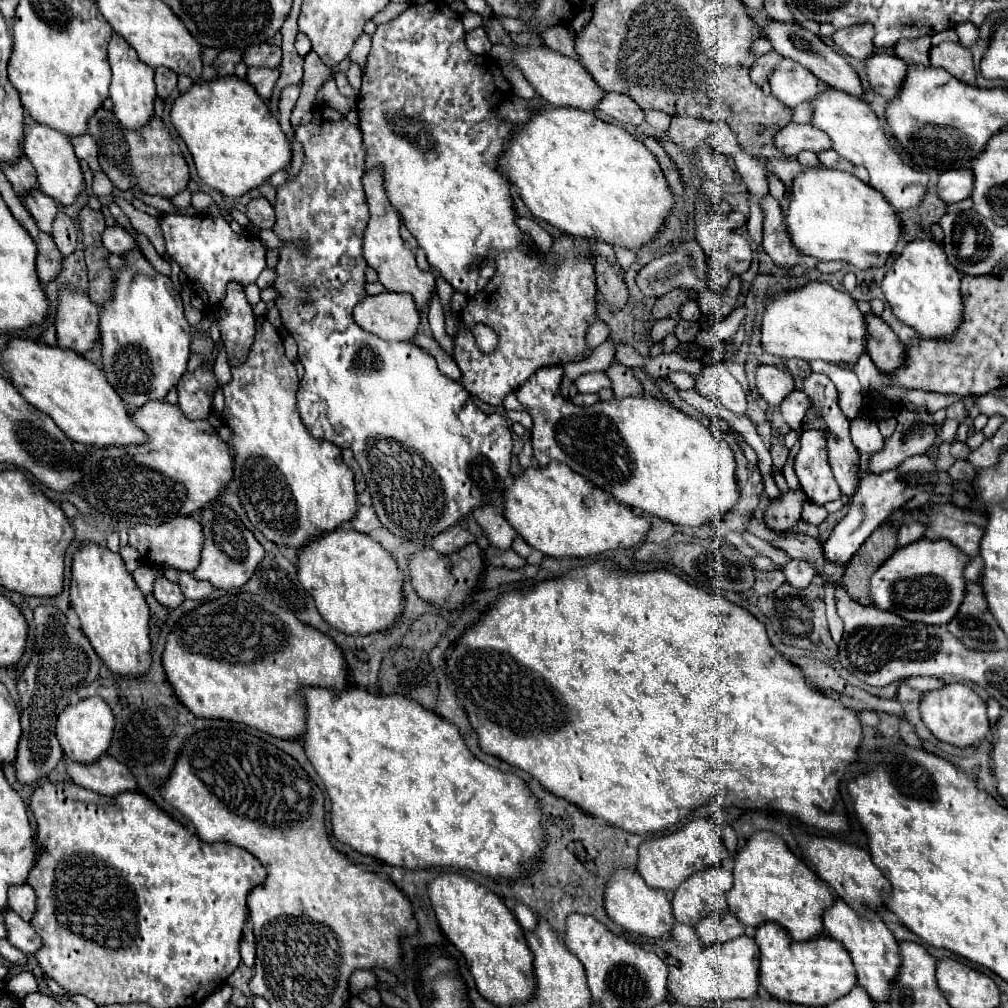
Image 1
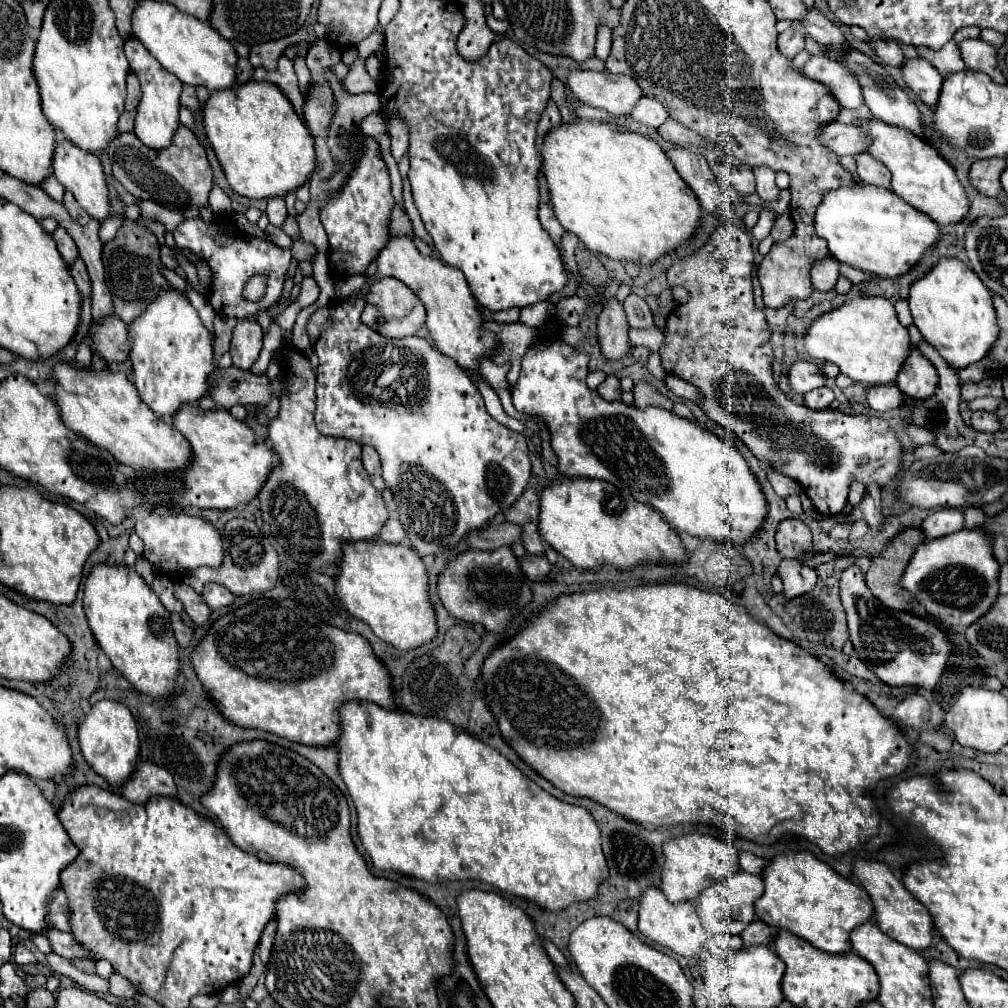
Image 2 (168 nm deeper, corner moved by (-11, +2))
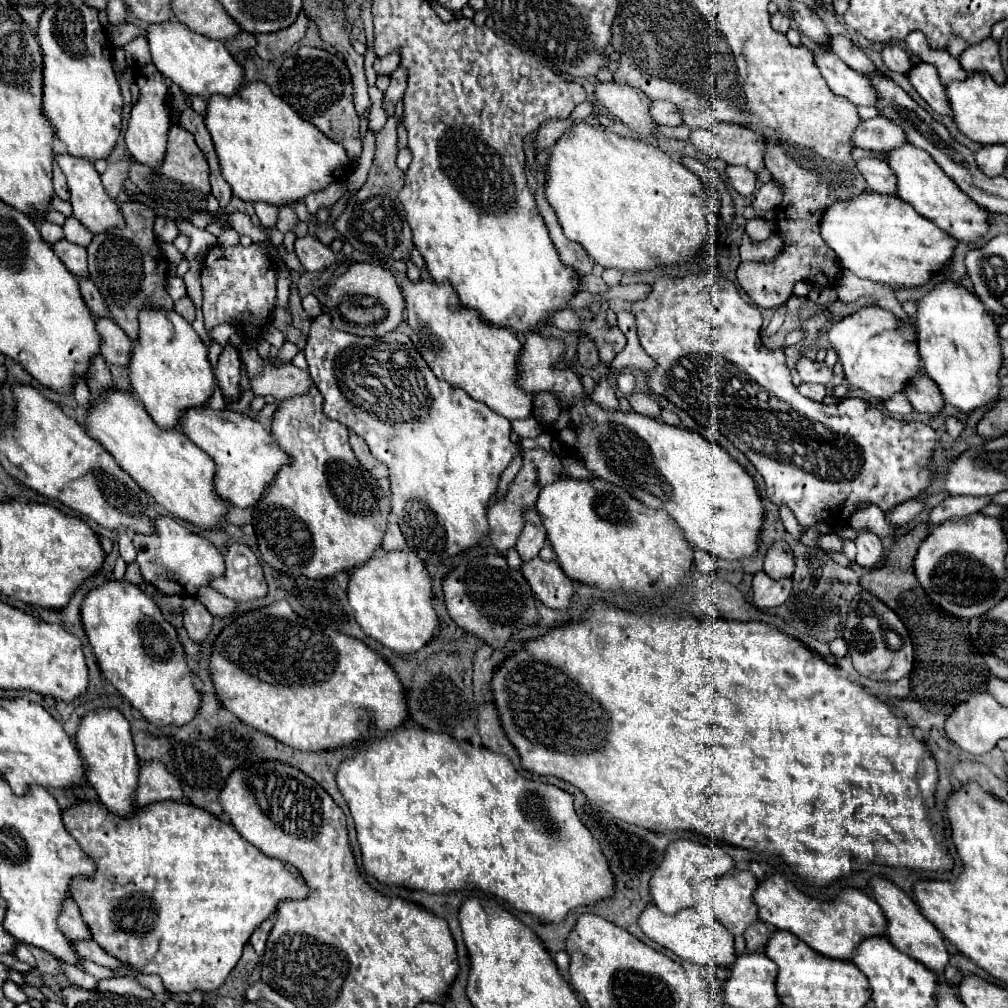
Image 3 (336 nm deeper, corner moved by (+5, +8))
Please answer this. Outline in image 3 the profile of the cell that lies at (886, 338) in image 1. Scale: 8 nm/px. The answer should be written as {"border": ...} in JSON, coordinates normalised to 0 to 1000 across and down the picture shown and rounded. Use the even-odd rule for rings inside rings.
{"border":[[[913,371],[913,375],[905,377],[905,381],[901,381],[901,387],[897,387],[897,391],[901,393],[909,409],[931,411],[937,405],[937,395],[931,383],[919,371]]]}

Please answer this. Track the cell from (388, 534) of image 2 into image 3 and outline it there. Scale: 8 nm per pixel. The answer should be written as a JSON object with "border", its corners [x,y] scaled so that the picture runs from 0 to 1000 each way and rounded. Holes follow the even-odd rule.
{"border":[[[387,518],[385,520],[385,526],[381,530],[381,540],[379,540],[381,546],[401,546],[403,544],[403,536],[401,536],[401,530],[397,528],[397,522],[393,518]]]}

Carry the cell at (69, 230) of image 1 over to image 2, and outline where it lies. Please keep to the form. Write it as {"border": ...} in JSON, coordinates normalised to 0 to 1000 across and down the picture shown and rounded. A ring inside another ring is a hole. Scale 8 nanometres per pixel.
{"border":[[[63,192],[63,204],[65,204],[65,208],[67,208],[67,212],[69,212],[69,216],[75,220],[75,222],[79,222],[79,224],[85,224],[89,218],[91,218],[91,214],[73,198],[73,194],[71,192]]]}

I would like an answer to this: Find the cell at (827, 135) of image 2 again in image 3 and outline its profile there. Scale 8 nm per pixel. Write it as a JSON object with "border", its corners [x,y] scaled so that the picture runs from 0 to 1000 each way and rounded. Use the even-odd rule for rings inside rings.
{"border":[[[869,115],[865,119],[855,121],[847,135],[847,143],[851,147],[861,147],[871,151],[885,151],[899,141],[901,139],[895,127],[877,115]]]}

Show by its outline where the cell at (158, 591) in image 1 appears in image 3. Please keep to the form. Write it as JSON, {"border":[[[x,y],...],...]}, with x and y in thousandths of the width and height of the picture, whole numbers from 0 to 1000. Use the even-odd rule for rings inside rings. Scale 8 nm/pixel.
{"border":[[[190,591],[183,593],[183,623],[187,625],[187,633],[194,639],[200,639],[210,625],[210,609]]]}

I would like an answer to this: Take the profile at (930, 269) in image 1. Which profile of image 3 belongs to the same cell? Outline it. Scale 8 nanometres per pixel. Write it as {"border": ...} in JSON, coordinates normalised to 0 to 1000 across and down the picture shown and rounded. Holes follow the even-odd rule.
{"border":[[[935,280],[911,300],[911,345],[919,371],[931,381],[937,397],[946,405],[950,405],[954,411],[964,411],[970,405],[984,403],[988,397],[992,397],[994,383],[992,383],[990,367],[994,365],[996,353],[992,345],[990,323],[984,312],[972,300],[972,296],[960,290],[956,284]]]}

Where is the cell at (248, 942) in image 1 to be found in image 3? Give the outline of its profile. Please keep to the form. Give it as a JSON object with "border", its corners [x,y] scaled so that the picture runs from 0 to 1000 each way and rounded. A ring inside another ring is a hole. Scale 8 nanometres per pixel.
{"border":[[[268,909],[268,911],[250,927],[250,931],[248,931],[248,937],[252,938],[252,942],[254,942],[256,946],[260,946],[262,940],[264,940],[264,933],[266,933],[266,927],[268,927],[268,923],[270,923],[270,919],[272,919],[272,913],[274,913],[274,909]]]}

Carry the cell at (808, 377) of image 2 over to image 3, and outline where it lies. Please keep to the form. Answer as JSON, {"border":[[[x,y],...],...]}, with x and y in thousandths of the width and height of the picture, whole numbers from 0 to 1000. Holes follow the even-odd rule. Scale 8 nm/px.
{"border":[[[794,355],[790,367],[796,379],[813,379],[813,381],[823,381],[827,371],[827,367],[821,365],[817,359],[804,357],[804,355]]]}

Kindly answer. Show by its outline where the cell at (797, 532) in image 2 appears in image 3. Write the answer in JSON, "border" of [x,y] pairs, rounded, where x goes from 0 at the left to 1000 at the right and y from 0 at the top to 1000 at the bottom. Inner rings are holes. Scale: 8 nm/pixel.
{"border":[[[770,538],[760,554],[758,554],[758,567],[766,573],[766,575],[776,575],[776,573],[786,573],[788,569],[788,554],[786,554],[786,546],[780,538]]]}

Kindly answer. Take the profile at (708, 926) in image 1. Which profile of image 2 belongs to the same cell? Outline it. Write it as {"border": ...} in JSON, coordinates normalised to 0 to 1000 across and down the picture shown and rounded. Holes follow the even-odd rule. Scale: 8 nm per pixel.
{"border":[[[748,913],[740,919],[740,923],[734,927],[738,938],[746,938],[746,937],[764,937],[768,931],[768,923],[764,919],[760,919],[756,913]]]}

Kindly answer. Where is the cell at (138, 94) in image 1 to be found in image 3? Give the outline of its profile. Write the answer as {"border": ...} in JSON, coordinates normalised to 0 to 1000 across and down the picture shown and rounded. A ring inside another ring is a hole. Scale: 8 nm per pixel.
{"border":[[[145,63],[135,73],[135,83],[139,85],[139,99],[131,107],[131,115],[125,127],[125,145],[135,161],[147,163],[149,167],[157,167],[165,153],[165,139],[167,139],[167,127],[169,127],[169,111],[165,105],[165,93],[167,87],[163,83],[161,73],[155,69],[153,63]]]}

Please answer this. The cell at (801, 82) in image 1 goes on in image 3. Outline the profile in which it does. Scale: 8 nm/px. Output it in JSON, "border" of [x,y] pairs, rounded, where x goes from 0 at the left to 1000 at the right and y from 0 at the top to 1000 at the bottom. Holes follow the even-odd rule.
{"border":[[[815,50],[813,54],[810,54],[810,63],[825,91],[841,97],[849,105],[871,107],[871,93],[865,81],[859,75],[853,75],[853,71],[841,67],[831,56]]]}

